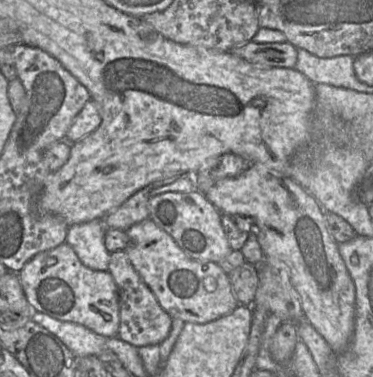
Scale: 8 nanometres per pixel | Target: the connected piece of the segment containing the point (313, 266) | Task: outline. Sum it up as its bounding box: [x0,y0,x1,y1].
[204,163,355,352]

